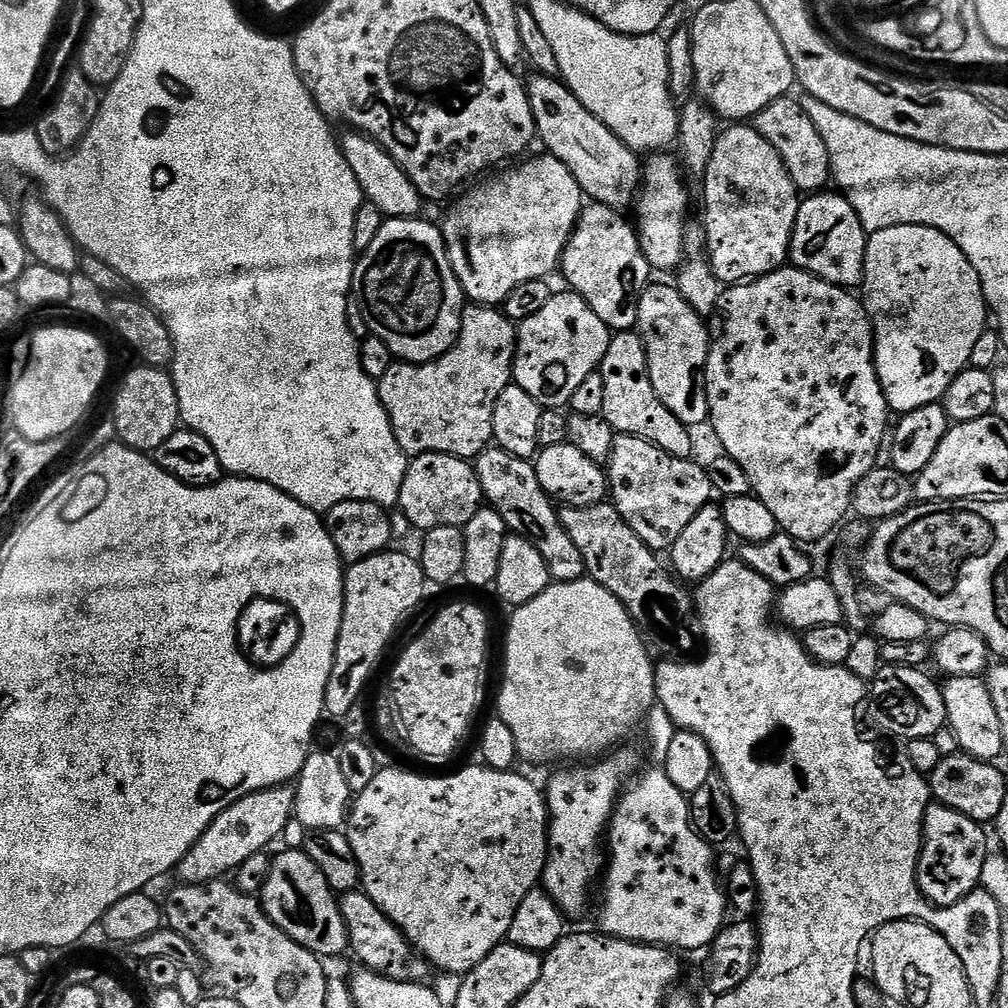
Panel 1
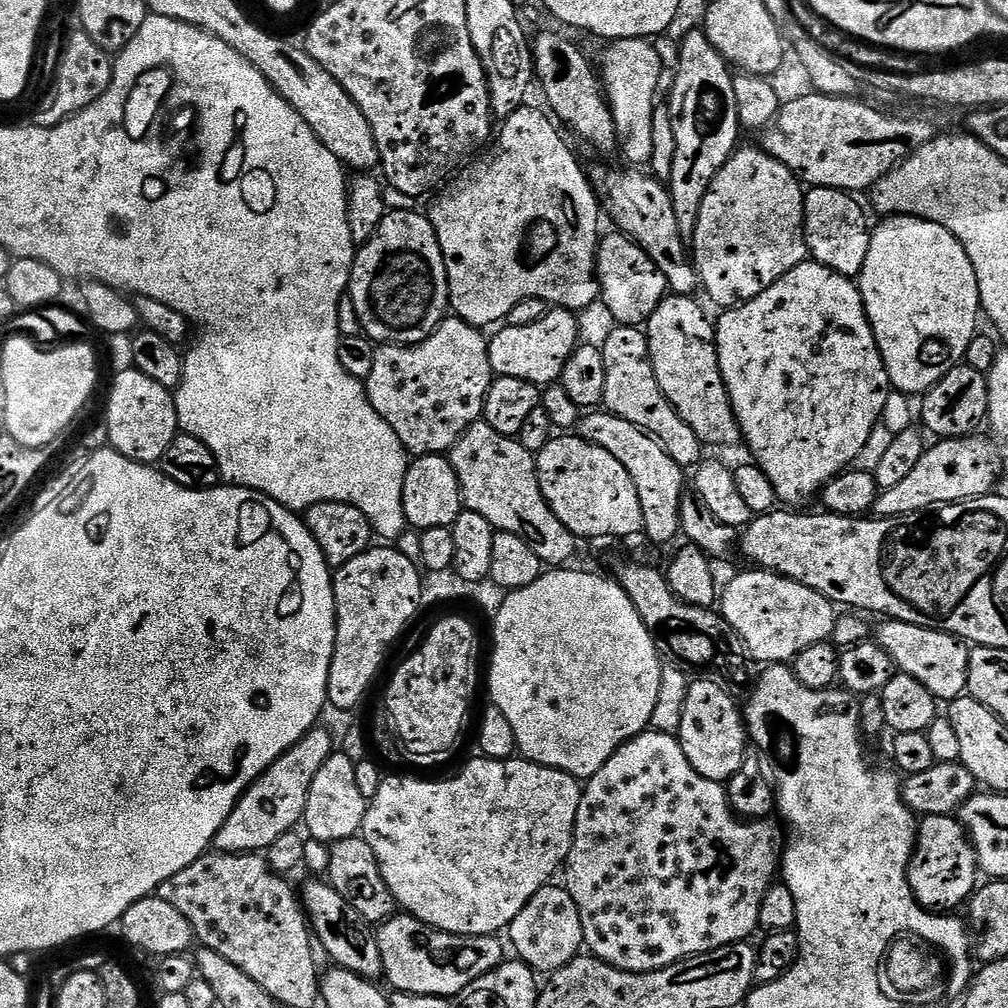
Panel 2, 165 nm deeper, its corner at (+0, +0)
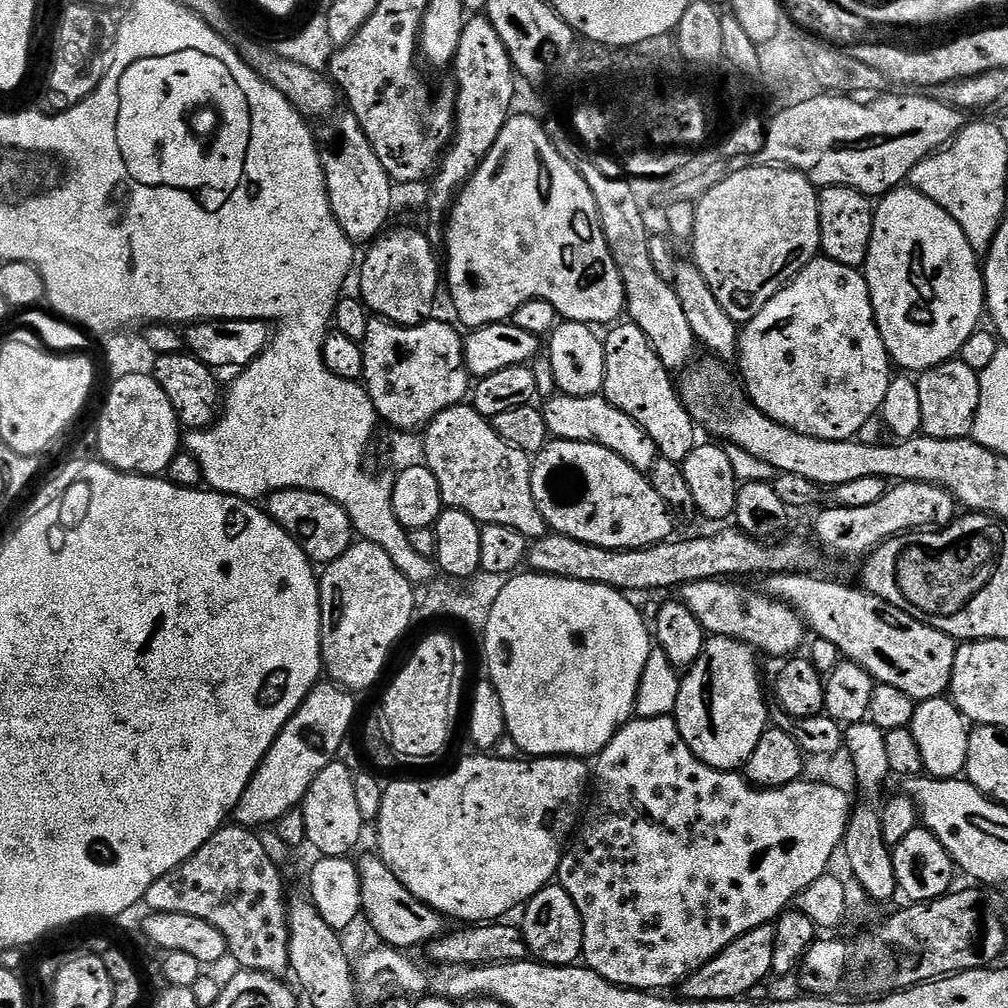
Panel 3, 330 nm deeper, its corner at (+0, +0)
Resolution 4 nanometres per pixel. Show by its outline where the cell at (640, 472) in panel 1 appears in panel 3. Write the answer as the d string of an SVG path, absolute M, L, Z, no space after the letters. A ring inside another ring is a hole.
M553 394L545 399L542 404L542 411L546 418L549 437L557 440L569 440L570 442L586 442L587 444L601 444L606 450L614 450L618 458L630 462L634 470L648 473L658 458L656 443L630 414L622 414L603 395L598 396L565 396Z

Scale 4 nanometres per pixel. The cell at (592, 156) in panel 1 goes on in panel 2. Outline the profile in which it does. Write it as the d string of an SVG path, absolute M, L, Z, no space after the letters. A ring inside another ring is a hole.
M596 164L590 168L592 187L603 211L617 224L619 231L635 241L651 258L662 276L666 278L669 291L673 295L693 295L699 287L699 276L695 265L688 259L688 246L678 230L678 223L672 207L671 196L667 187L647 173L638 170L619 172L616 168L607 168L604 164Z

